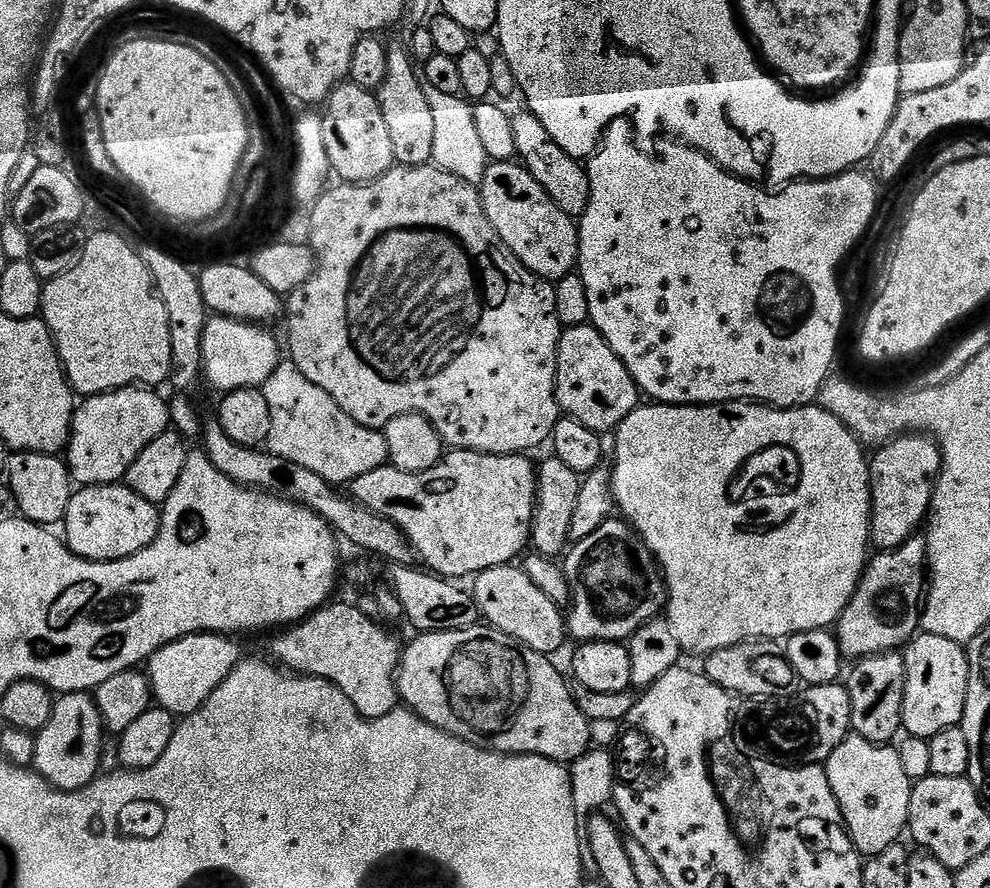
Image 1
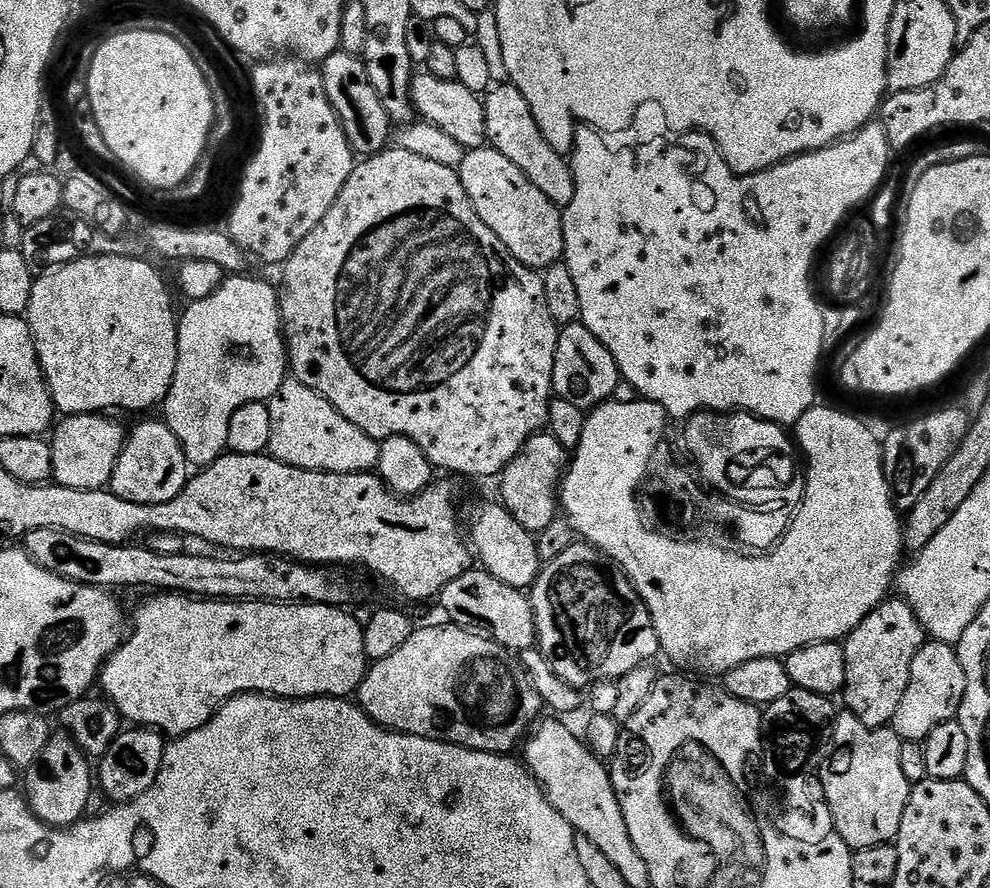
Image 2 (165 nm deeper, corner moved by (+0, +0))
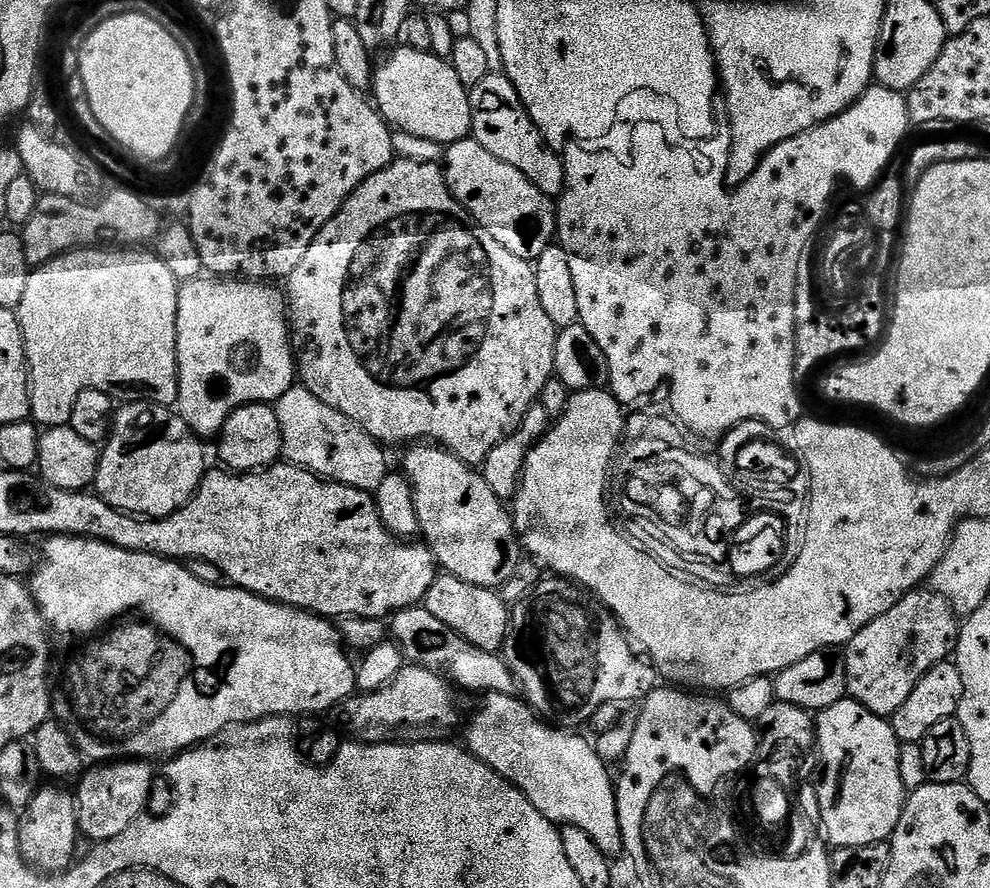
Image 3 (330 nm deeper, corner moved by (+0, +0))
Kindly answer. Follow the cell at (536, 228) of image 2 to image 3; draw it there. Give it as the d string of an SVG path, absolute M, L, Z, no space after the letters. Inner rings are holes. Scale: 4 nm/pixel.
M459 140L447 145L442 161L444 177L452 196L465 212L510 254L534 262L557 235L557 205L542 194L514 166L494 158L477 140Z

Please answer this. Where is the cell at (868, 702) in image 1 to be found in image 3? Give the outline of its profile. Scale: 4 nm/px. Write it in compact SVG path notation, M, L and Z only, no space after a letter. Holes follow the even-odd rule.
M917 590L906 594L897 604L890 606L886 614L874 618L865 628L847 644L842 659L846 666L846 678L848 679L848 696L857 700L866 710L885 718L891 718L910 698L914 686L934 666L945 663L955 653L956 639L960 636L960 624L958 617L948 603L934 590Z

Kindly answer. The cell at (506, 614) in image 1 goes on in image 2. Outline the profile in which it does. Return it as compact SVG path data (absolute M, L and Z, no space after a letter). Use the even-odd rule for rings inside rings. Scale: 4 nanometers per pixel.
M469 570L454 578L450 586L440 592L438 604L444 607L447 619L457 628L491 636L501 649L513 648L513 653L533 647L536 642L536 623L532 614L531 599L521 589L498 582L483 570Z

